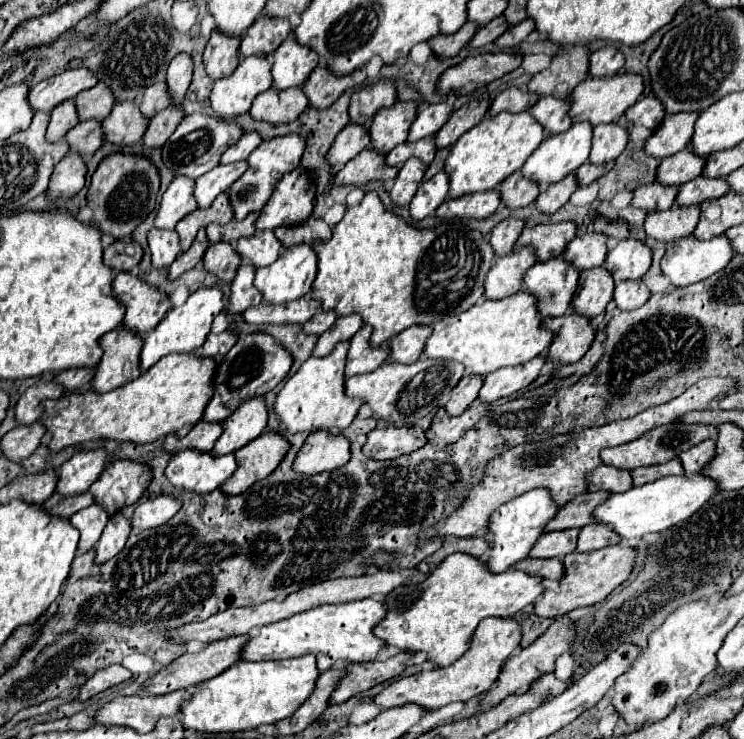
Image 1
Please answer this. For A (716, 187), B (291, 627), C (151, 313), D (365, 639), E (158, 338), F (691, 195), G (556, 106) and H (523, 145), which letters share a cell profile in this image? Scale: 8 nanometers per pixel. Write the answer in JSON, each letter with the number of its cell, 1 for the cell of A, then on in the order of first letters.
{"A":1,"B":2,"C":3,"D":2,"E":4,"F":1,"G":5,"H":6}

